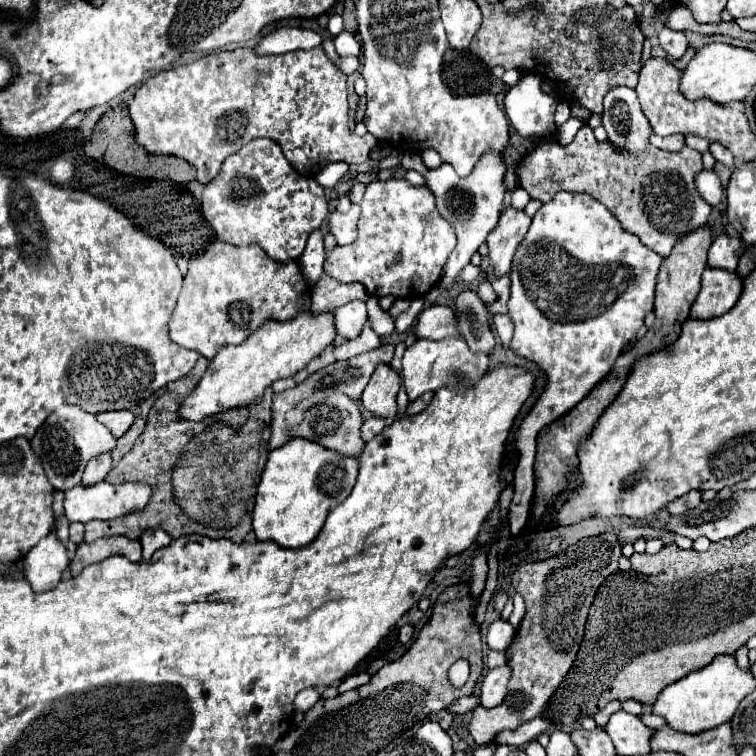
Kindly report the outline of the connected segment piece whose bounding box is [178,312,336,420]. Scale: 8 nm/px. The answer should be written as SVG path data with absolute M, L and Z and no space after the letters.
M302 312L288 322L266 322L246 342L238 346L224 346L216 352L198 386L178 408L178 416L184 420L202 420L232 408L248 408L250 404L258 404L268 386L280 378L292 378L308 366L308 362L316 358L316 354L320 354L334 336L334 312L320 316Z

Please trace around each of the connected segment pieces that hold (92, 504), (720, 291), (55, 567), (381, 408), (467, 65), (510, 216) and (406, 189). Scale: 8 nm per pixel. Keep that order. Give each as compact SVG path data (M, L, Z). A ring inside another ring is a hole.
M98 482L94 486L74 486L64 494L64 510L70 522L90 522L90 520L112 520L120 518L130 512L140 512L150 500L150 486L140 482L122 482L122 484L108 484Z
M706 268L702 274L702 290L692 306L690 318L718 318L734 308L742 294L742 278L738 272Z
M50 532L24 556L24 562L24 576L32 590L44 592L52 590L60 582L70 558L66 546L56 538L54 532Z
M380 364L374 370L368 386L364 388L360 402L374 416L396 418L396 414L398 414L396 396L398 396L400 386L402 386L400 374L394 372L388 364Z
M448 48L442 56L440 78L452 96L476 96L490 92L492 72L470 50Z
M506 206L500 214L500 220L496 228L488 234L488 252L490 252L490 264L496 268L496 272L508 274L512 266L512 256L524 234L528 232L532 218L522 210L512 210L512 206Z
M390 178L386 182L370 182L366 186L364 198L360 202L362 216L358 222L358 240L350 246L336 248L328 254L324 262L324 272L334 276L338 282L360 282L368 290L370 296L394 296L394 298L406 298L414 300L418 296L424 296L428 290L436 286L440 280L440 270L444 268L450 252L456 246L456 232L452 230L452 224L440 216L436 210L434 194L430 194L428 188L416 188L404 178Z

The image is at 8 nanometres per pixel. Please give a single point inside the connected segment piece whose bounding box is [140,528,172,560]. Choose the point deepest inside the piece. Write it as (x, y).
(152, 540)

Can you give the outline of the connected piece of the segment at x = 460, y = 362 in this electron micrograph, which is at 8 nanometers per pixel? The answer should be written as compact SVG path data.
M444 338L444 340L416 340L412 344L412 348L408 348L404 352L402 358L402 380L408 392L410 400L416 400L418 396L422 396L424 392L432 390L436 392L440 386L450 386L450 382L454 382L454 374L462 372L470 382L474 382L476 378L480 378L480 374L484 374L490 366L488 354L476 354L472 350L468 350L468 344L462 338Z

